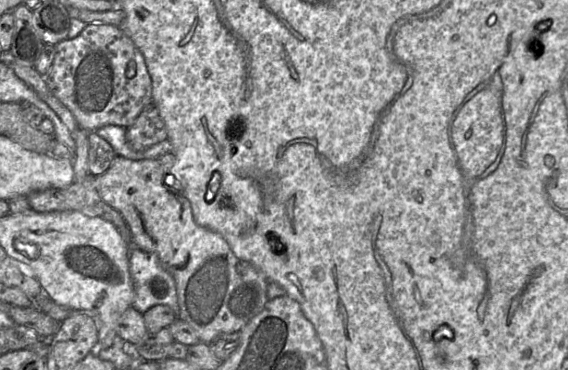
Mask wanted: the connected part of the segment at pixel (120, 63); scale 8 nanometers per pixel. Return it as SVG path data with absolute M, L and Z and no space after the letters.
M87 24L75 38L57 43L52 65L43 76L52 94L71 112L79 128L88 132L106 125L127 128L152 103L152 82L143 54L119 26L112 24Z

